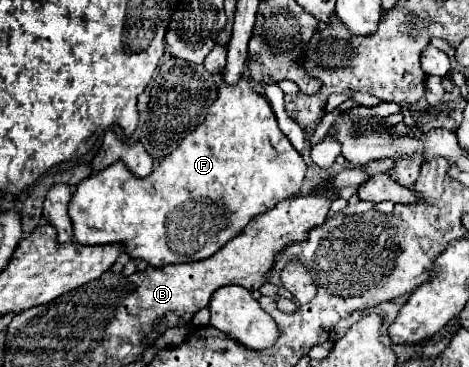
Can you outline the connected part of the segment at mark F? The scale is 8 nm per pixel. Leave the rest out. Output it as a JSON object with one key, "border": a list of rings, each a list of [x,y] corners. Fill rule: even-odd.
{"border":[[[239,80],[235,86],[221,82],[219,96],[209,110],[205,124],[191,132],[173,154],[165,156],[149,178],[137,180],[137,176],[125,172],[123,164],[113,164],[85,178],[75,188],[69,202],[73,242],[87,246],[121,244],[133,260],[143,260],[153,268],[205,260],[243,232],[253,218],[271,210],[281,200],[297,196],[305,170],[303,158],[279,130],[271,104],[253,92],[247,80]]]}

